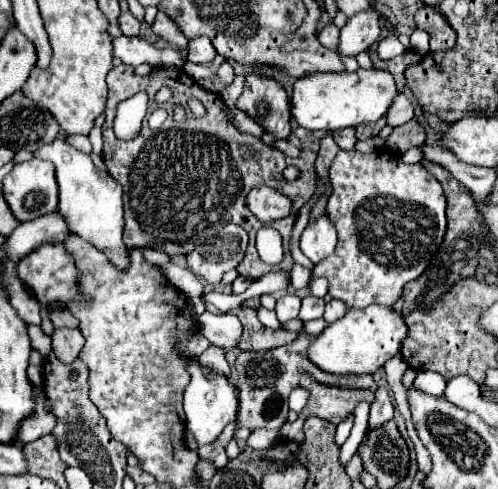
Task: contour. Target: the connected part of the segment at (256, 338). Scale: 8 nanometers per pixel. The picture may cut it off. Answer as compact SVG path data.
M240 307L234 312L242 322L243 334L240 338L238 348L248 350L248 352L258 352L258 350L270 350L278 346L286 346L298 338L296 332L288 330L270 330L258 320L258 312L254 308Z

